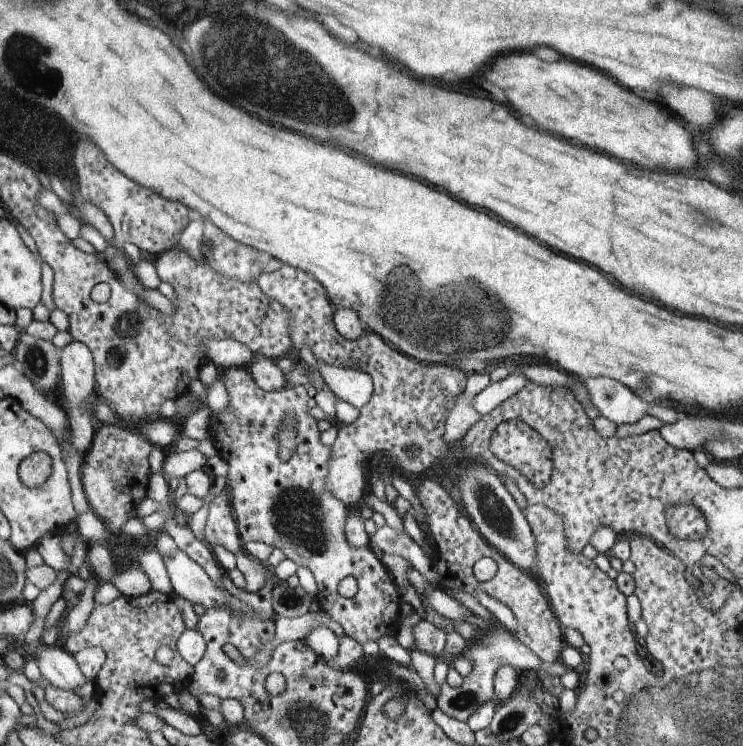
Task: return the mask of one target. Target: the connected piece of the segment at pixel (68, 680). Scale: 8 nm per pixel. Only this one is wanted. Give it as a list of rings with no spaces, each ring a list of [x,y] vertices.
[[[61,643],[53,646],[41,645],[34,658],[39,666],[41,678],[49,684],[73,692],[85,686],[87,678],[74,653],[65,650]]]

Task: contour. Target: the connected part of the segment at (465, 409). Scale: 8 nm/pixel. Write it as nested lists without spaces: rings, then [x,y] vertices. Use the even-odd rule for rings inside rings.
[[[473,373],[469,375],[471,386],[465,386],[465,390],[457,396],[446,420],[447,442],[457,442],[463,440],[467,433],[481,420],[482,414],[476,410],[473,400],[479,392],[491,383],[488,374]],[[479,378],[479,380],[477,380]],[[483,384],[483,386],[481,386]]]

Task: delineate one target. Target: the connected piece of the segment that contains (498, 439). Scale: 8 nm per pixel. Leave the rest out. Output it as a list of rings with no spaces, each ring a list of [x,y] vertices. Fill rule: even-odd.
[[[521,419],[504,422],[492,436],[492,451],[497,458],[521,471],[538,489],[547,487],[555,472],[554,452],[547,439]]]

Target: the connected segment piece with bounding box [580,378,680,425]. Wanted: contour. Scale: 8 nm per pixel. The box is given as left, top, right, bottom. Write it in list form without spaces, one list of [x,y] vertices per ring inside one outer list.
[[[585,378],[580,380],[586,387],[590,403],[599,415],[619,424],[637,424],[645,414],[653,415],[664,423],[679,419],[673,409],[659,406],[658,402],[645,402],[640,395],[611,378]]]

